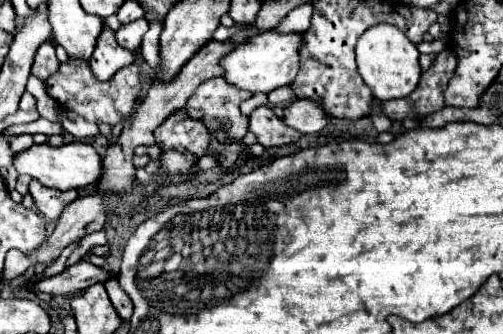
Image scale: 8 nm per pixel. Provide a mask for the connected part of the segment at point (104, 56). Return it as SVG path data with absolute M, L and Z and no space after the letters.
M104 27L104 31L98 39L98 45L94 49L94 55L90 59L92 75L98 81L106 81L122 67L128 67L130 63L134 63L134 53L118 47L118 43L114 39L114 31L110 27Z

